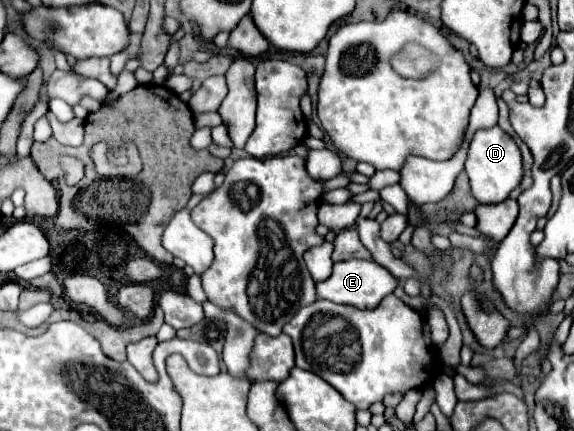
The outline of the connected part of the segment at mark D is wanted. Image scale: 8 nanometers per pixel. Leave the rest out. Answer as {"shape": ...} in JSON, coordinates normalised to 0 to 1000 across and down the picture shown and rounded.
{"shape":[[[836,297],[822,316],[822,329],[815,339],[815,362],[808,394],[819,413],[822,450],[836,473],[864,473],[882,464],[889,441],[895,441],[909,413],[909,362],[899,339],[899,329],[871,297]]]}

